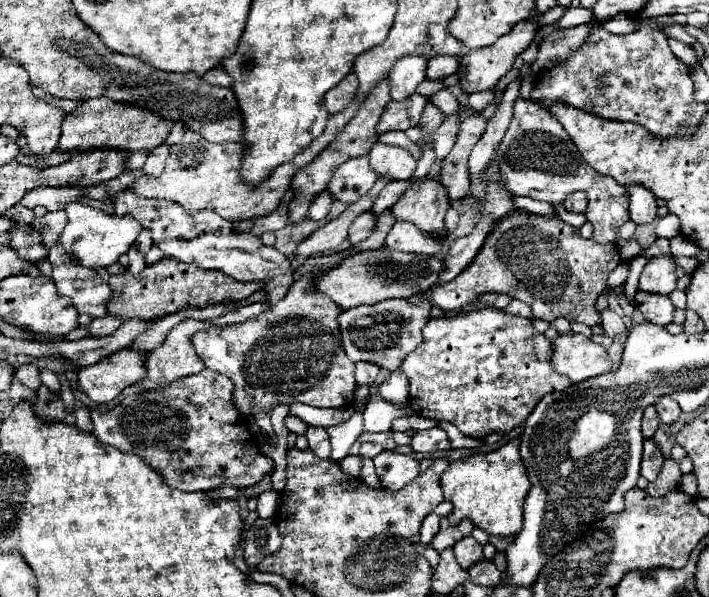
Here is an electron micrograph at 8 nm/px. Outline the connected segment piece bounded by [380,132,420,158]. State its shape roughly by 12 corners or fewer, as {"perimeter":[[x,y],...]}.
{"perimeter":[[388,132],[380,140],[408,148],[416,158],[420,150],[404,132]]}

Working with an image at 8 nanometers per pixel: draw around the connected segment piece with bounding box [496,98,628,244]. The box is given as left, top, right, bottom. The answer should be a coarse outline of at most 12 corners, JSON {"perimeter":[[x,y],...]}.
{"perimeter":[[524,100],[500,148],[498,184],[564,202],[588,194],[594,242],[628,222],[628,192],[582,162],[566,130]]}

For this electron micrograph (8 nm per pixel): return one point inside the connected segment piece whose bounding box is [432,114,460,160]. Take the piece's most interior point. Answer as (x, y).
(444, 139)

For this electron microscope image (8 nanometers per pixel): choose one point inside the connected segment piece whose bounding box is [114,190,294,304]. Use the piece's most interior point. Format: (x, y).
(204, 237)

